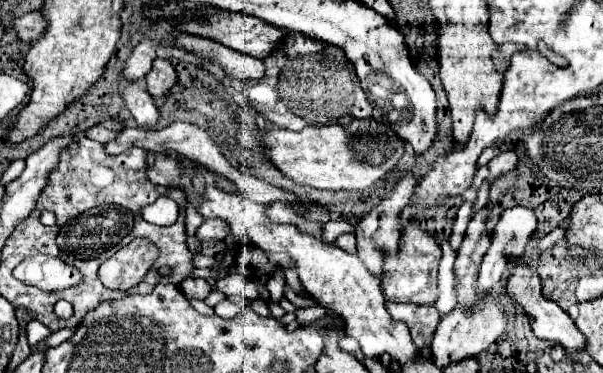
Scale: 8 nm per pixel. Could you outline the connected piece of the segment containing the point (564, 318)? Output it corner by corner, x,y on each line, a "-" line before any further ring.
523,264
517,266
517,268
513,268
511,276
509,276
509,282
507,282
507,290
513,296
513,300
517,300
523,306
523,310
529,314
531,328
533,328
533,332
535,332
537,338
561,344
567,354
575,354
577,350
585,350
587,338
577,330
577,326
569,318
569,314
565,310
561,310
555,302
545,300
541,296
541,282
539,282
539,274
535,270
531,270
531,268
523,266

